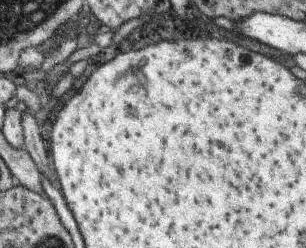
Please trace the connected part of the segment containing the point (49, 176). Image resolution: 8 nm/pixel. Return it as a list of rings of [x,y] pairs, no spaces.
[[[21,113],[21,128],[24,138],[23,148],[35,163],[37,170],[43,178],[46,178],[52,185],[57,186],[57,178],[54,168],[51,168],[51,161],[45,151],[44,141],[41,139],[42,129],[39,128],[32,114]]]

